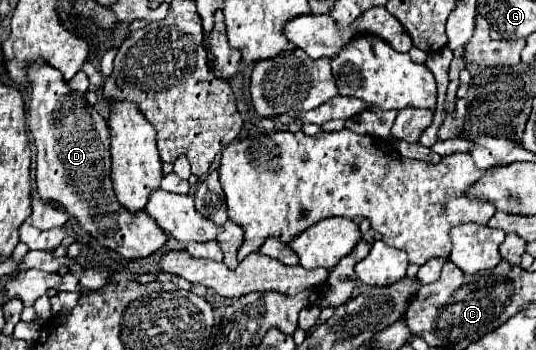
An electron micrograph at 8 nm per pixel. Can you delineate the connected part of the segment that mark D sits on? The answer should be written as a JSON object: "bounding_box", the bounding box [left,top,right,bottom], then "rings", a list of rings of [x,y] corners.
{"bounding_box":[28,61,168,259],"rings":[[[38,61],[36,65],[28,67],[28,77],[32,81],[32,101],[30,101],[30,135],[36,145],[36,187],[42,199],[50,199],[64,207],[68,213],[72,213],[80,227],[88,231],[100,245],[118,251],[124,259],[144,259],[156,251],[162,251],[166,247],[168,235],[152,221],[152,217],[146,215],[146,211],[140,211],[136,215],[128,213],[114,195],[112,181],[110,181],[110,129],[102,115],[88,105],[86,93],[72,91],[68,83],[64,81],[62,73],[48,63]]]}

